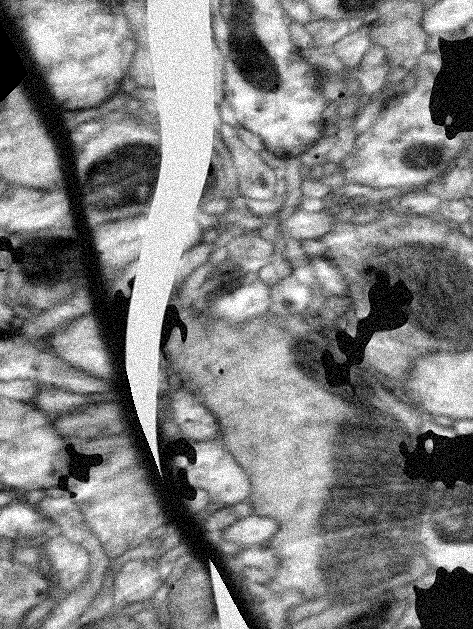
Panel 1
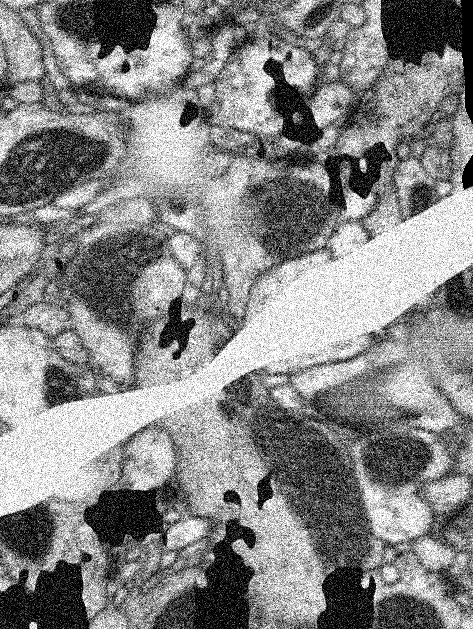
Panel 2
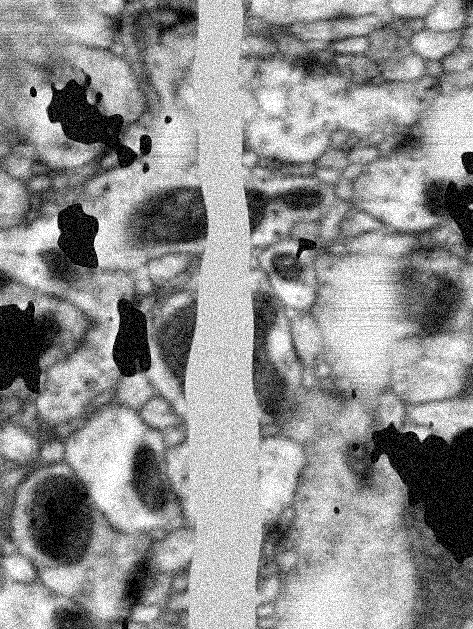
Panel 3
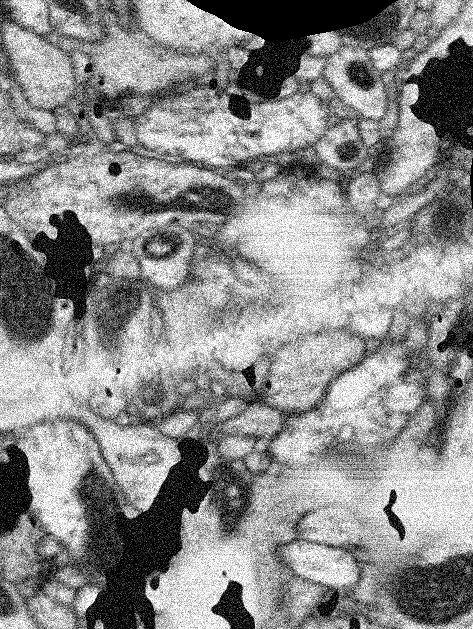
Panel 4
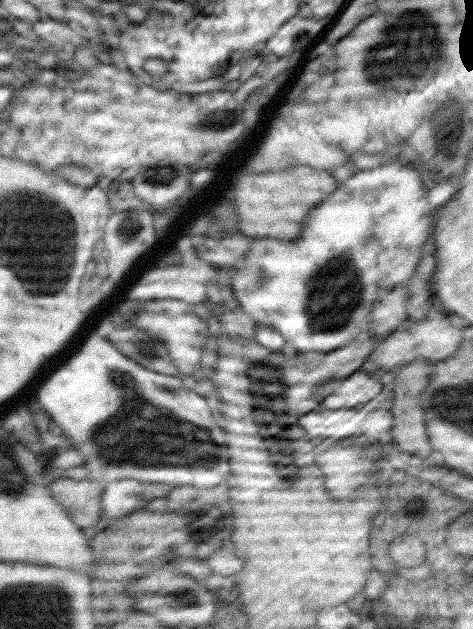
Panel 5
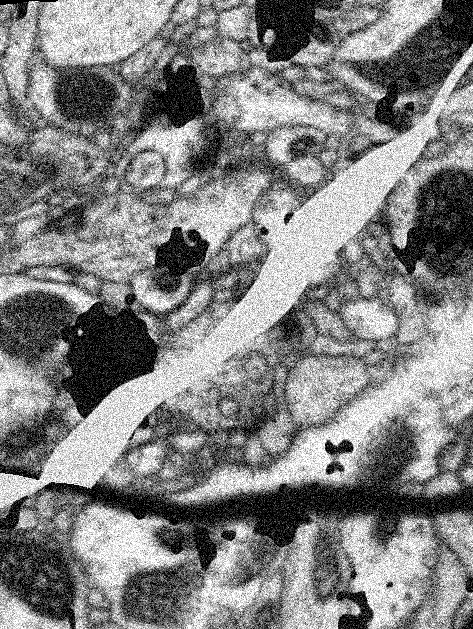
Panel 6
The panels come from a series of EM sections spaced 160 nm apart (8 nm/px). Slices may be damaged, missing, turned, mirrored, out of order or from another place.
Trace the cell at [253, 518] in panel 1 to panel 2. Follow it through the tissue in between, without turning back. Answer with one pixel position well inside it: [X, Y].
[180, 534]

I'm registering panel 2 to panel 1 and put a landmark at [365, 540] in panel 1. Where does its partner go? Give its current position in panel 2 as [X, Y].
[330, 516]

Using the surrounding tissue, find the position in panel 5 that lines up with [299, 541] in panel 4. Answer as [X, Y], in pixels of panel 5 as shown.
[359, 409]

